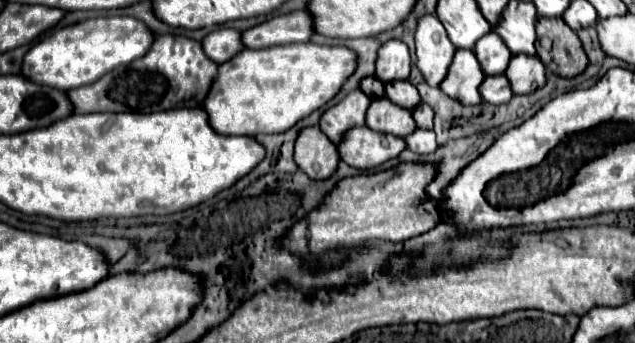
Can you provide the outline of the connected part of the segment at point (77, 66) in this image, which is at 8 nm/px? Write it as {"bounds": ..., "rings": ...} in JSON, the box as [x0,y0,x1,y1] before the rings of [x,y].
{"bounds":[21,17,153,91],"rings":[[[133,17],[85,19],[75,25],[61,27],[33,45],[23,57],[21,75],[31,83],[69,91],[101,79],[117,65],[125,65],[137,57],[143,57],[151,43],[153,33]]]}

